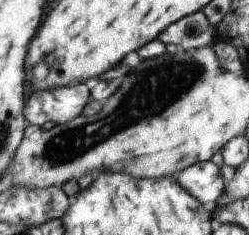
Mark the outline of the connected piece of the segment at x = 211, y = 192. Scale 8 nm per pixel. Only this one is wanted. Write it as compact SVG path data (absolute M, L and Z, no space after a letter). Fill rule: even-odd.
M202 161L177 174L177 180L189 188L189 192L201 200L205 206L215 206L225 191L226 183L221 168L212 161Z

